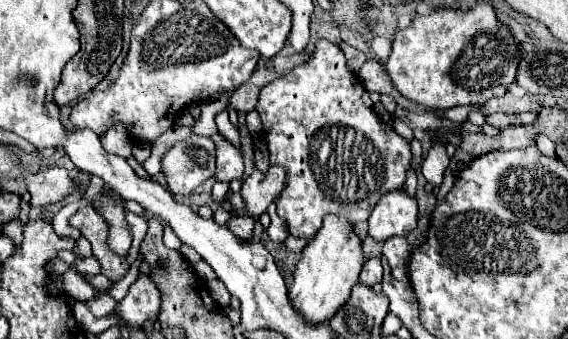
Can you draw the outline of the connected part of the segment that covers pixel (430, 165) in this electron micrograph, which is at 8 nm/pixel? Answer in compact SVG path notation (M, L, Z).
M436 142L432 144L426 160L422 162L422 174L428 182L438 186L442 182L442 174L448 168L448 164L450 164L450 156L446 154L446 146L442 142Z

